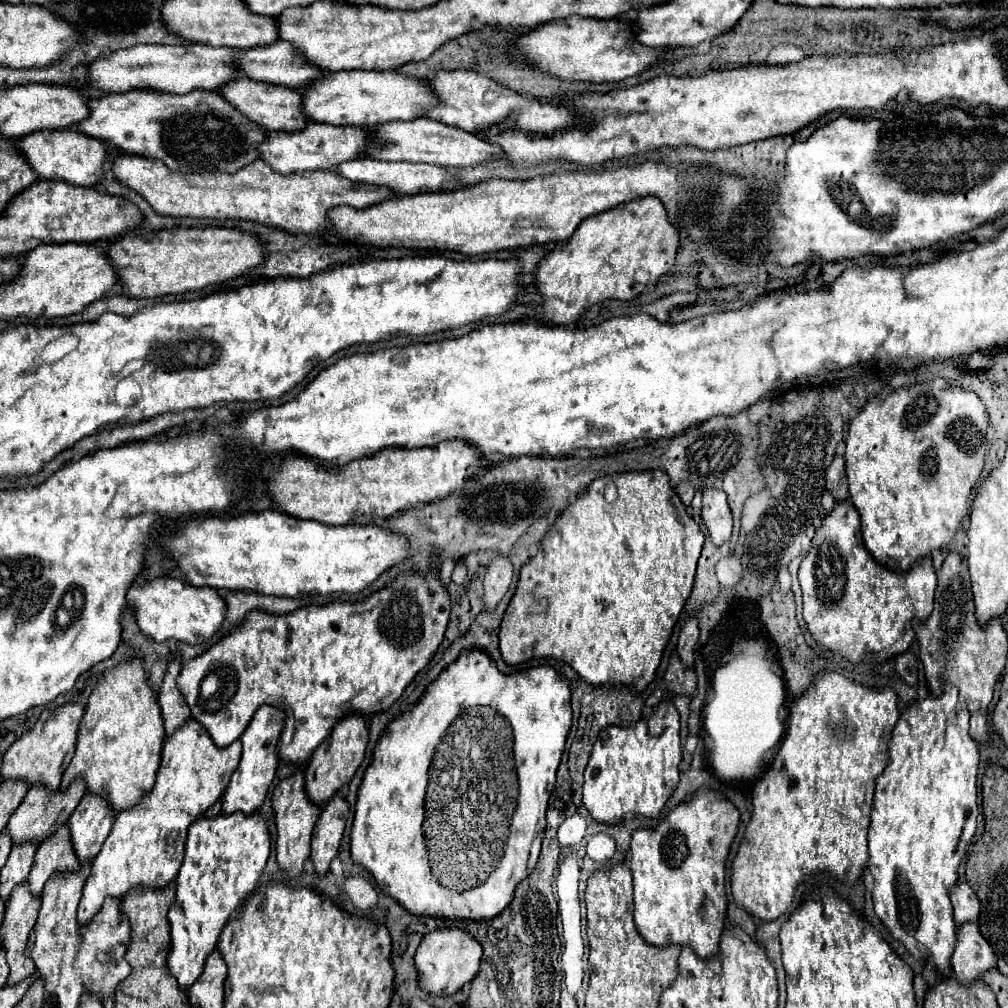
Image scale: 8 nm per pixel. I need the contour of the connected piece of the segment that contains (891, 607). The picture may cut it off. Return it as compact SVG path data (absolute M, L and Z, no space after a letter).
M850 502L836 504L832 514L824 518L824 524L816 532L812 546L800 564L798 580L804 594L804 620L812 638L834 654L848 658L852 664L886 662L894 654L906 652L914 644L912 622L928 620L936 590L936 574L930 558L916 562L908 574L896 574L870 556L862 542L858 512Z

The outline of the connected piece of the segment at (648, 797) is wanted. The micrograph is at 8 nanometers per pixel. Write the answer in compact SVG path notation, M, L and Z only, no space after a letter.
M672 702L654 708L652 718L600 732L584 772L584 806L598 824L614 826L628 816L658 818L678 786L680 716Z

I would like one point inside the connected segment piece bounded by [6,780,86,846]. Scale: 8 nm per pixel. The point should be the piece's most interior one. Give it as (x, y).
(40, 815)

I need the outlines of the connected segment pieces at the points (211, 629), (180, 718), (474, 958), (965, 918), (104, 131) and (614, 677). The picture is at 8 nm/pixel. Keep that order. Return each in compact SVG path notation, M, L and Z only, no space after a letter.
M156 578L134 584L128 590L128 602L136 608L136 620L144 634L156 642L180 640L190 646L208 642L224 624L226 602L212 588L196 588L176 578Z
M176 658L168 666L168 672L164 676L164 682L162 682L160 694L158 694L158 704L162 710L162 720L164 720L164 730L166 730L164 738L172 736L172 732L182 728L182 724L186 724L190 718L190 708L176 688L176 676L178 676L180 668L182 668L182 664Z
M460 928L434 930L424 936L414 956L414 964L418 970L418 986L432 996L452 996L464 984L476 978L476 974L480 972L480 958L482 958L482 948L468 932Z
M958 882L952 888L950 898L952 898L954 920L956 920L958 928L962 928L962 924L970 924L970 922L978 920L980 904L978 904L978 898L976 898L974 890L966 882Z
M130 90L124 94L108 94L98 100L88 100L90 116L78 124L78 130L100 138L104 142L112 142L128 154L138 154L144 158L160 160L174 172L238 172L240 168L256 162L260 152L256 146L266 140L266 130L260 128L256 122L248 120L242 112L238 112L220 92L210 90L192 90L188 94L168 94L158 90Z
M654 470L654 472L624 472L624 474L614 474L608 478L598 478L594 480L586 494L578 498L574 504L570 504L558 518L552 528L552 532L542 540L538 546L536 556L522 566L520 570L520 580L516 586L516 592L508 604L508 610L504 614L504 620L500 624L500 652L502 658L508 666L518 666L530 660L540 660L540 658L554 658L562 660L568 666L574 668L574 672L588 684L592 686L628 686L634 694L640 694L646 690L646 686L654 680L656 670L660 666L662 654L668 646L668 640L672 636L674 624L680 618L680 612L684 610L684 604L688 596L692 594L692 584L694 584L694 574L696 574L696 562L700 558L700 550L704 544L704 534L700 532L700 526L688 516L686 506L680 502L676 492L668 484L666 472Z

